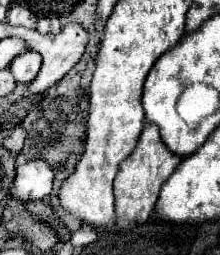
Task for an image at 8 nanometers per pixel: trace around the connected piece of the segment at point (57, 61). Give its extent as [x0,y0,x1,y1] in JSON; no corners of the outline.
[24,24,88,94]

